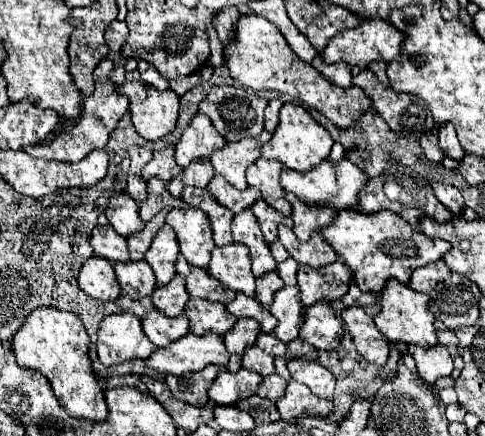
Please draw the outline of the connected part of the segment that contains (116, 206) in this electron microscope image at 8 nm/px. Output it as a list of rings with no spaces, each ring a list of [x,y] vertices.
[[[126,191],[112,195],[110,205],[106,209],[106,217],[116,229],[116,233],[120,233],[122,237],[144,229],[144,221],[138,215],[138,203],[130,195],[126,195]]]

